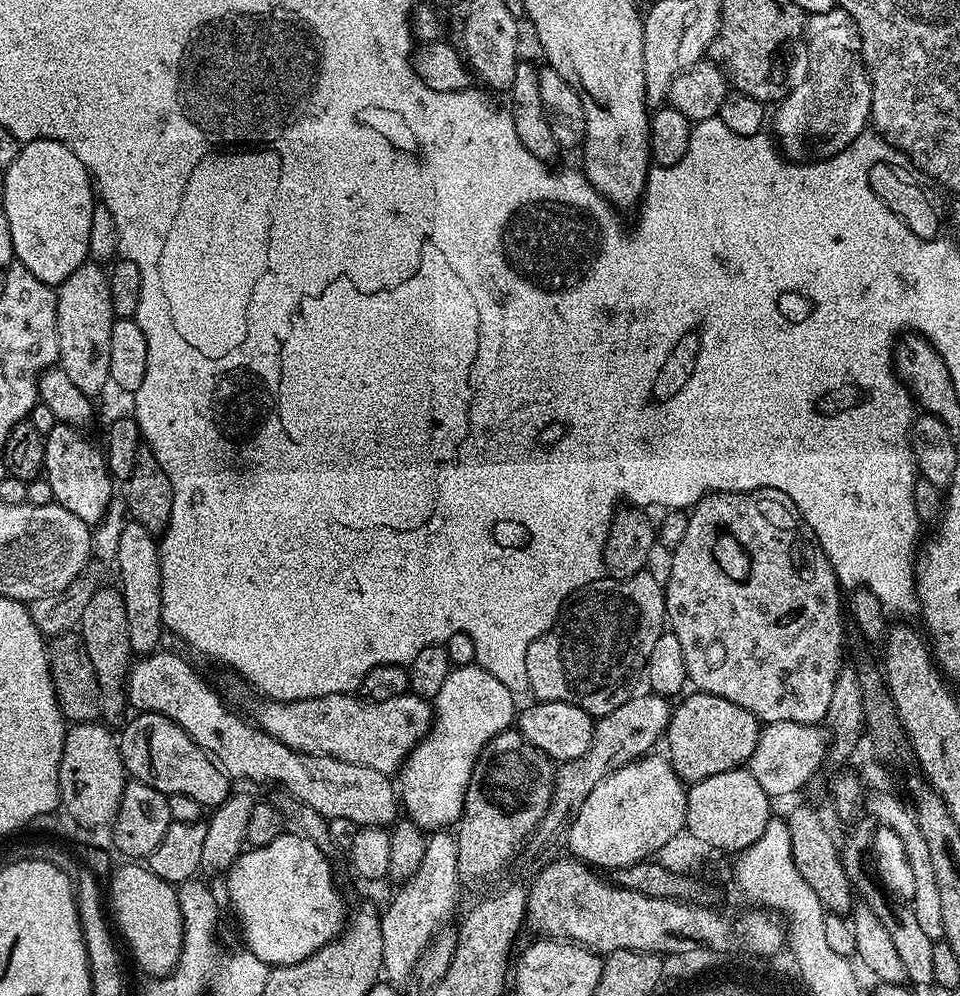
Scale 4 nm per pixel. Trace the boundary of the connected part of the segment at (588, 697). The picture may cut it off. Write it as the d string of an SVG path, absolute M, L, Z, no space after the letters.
M642 571L630 580L595 580L565 603L554 627L539 636L526 650L526 678L531 695L536 695L533 697L537 701L570 702L586 710L593 718L599 718L610 714L610 710L618 710L618 706L633 695L634 688L628 685L628 676L620 665L620 620L628 616L628 672L632 676L639 677L643 673L648 665L650 649L666 630L664 584L656 581L650 573Z

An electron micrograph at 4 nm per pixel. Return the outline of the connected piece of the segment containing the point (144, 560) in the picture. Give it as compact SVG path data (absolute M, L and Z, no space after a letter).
M135 522L126 523L122 526L122 534L119 535L114 566L120 571L118 587L126 606L126 630L130 633L130 646L137 657L150 656L161 647L160 635L165 635L166 632L160 605L162 602L162 578L160 577L160 545L157 537L146 530L146 526Z

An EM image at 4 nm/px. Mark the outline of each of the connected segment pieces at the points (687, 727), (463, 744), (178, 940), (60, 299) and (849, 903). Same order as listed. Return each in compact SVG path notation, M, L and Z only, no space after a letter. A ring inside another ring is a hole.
M699 690L691 694L693 696L685 695L679 701L681 704L677 703L673 707L666 733L667 758L678 778L688 786L714 774L747 765L748 759L754 754L754 748L758 746L762 727L761 721L754 714L750 714L750 710L726 698L718 698L714 694Z
M479 664L453 667L434 697L432 727L398 773L398 800L407 819L425 830L444 830L459 821L478 754L490 738L513 727L518 716L516 700L494 674Z
M124 862L121 868L119 865L112 872L107 881L106 896L110 901L111 919L114 924L116 919L116 924L120 927L137 966L148 978L168 976L176 969L184 941L182 914L176 894L177 889L173 885L158 878L140 862Z
M86 262L56 288L59 367L66 370L82 394L93 398L110 384L110 330L114 319L108 272L100 268L103 267L99 263Z
M796 806L786 816L793 859L802 878L818 895L831 915L848 916L855 907L855 891L846 874L843 855L821 816L810 806Z

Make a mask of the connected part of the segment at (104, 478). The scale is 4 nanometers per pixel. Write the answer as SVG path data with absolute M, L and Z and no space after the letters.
M57 422L44 437L42 472L50 482L53 501L70 510L70 514L82 518L82 522L95 526L106 514L112 502L114 480L109 473L108 462L104 459L101 449L97 445L95 448L84 435L81 429L74 428L71 424Z

